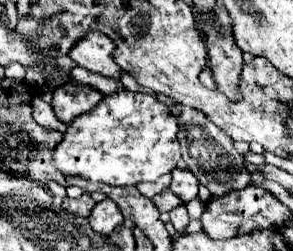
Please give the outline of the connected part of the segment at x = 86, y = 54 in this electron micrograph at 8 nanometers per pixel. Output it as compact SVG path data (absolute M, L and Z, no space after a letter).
M88 33L88 37L78 41L68 55L84 69L120 81L124 69L112 57L114 47L114 41L104 33Z

